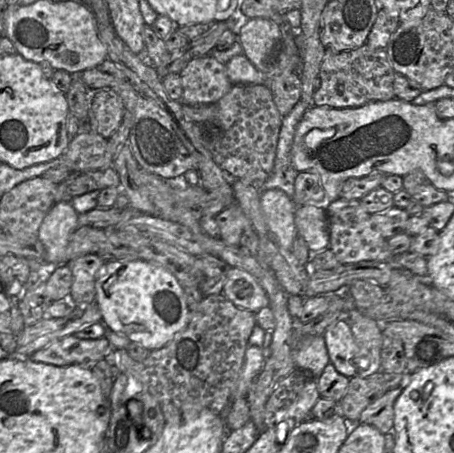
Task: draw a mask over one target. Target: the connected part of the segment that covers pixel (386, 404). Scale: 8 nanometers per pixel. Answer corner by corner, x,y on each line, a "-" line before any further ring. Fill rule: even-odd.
402,386
389,389
363,410
357,422
350,422
350,424
368,424
374,426
383,434
392,432
394,425
394,404
402,390

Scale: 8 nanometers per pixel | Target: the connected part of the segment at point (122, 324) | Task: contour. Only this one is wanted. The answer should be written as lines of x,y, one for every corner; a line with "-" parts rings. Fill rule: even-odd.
141,259
105,261
96,274
95,302
107,328
149,351
167,345
189,320
189,307
178,279
164,267

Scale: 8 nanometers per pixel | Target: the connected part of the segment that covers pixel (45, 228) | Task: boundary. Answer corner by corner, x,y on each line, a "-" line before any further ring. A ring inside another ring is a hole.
70,202
55,203
46,214
38,232
38,239
46,251
43,262
57,267
65,264
62,263
62,258
66,246
71,234
78,227
78,213

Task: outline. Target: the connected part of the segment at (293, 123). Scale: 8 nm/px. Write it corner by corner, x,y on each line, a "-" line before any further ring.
300,99
293,109
283,117
280,129
274,168
259,191
268,189
280,189
293,200
294,181
298,171
292,164
291,150
297,125
303,114
311,107
311,104

